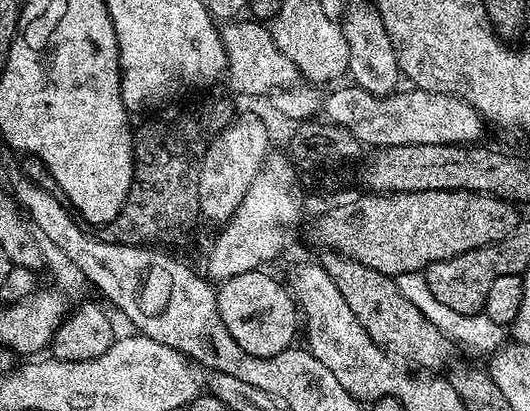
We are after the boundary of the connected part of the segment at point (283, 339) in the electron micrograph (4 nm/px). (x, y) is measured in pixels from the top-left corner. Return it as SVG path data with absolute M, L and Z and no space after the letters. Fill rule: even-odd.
M256 269L247 275L220 282L217 289L219 315L231 331L231 339L256 357L274 357L294 344L293 336L299 333L299 305L292 292L285 289L271 274Z

